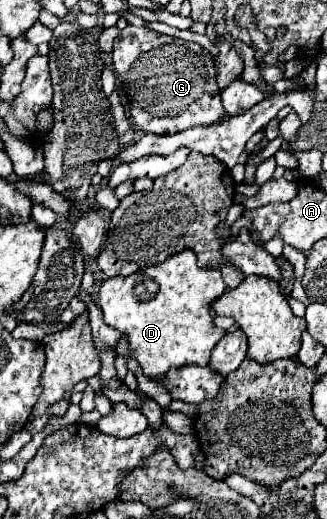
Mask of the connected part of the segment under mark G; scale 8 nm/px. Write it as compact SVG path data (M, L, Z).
M125 26L113 44L113 70L129 104L129 116L141 132L175 134L197 126L215 126L229 116L219 106L215 60L197 42L163 36L149 28Z

